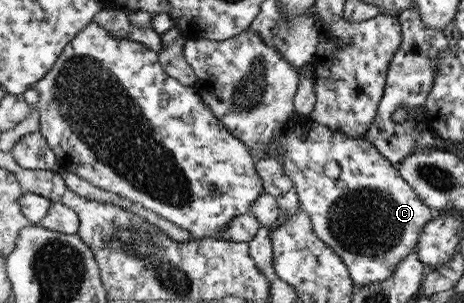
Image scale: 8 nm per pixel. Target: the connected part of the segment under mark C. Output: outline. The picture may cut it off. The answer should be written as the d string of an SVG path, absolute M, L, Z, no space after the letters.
M292 115L292 117L288 119L288 122L285 123L284 130L281 131L281 136L279 136L273 144L266 147L267 158L273 159L276 152L279 150L284 153L283 171L285 171L285 175L292 180L295 186L301 209L308 213L314 225L316 235L319 236L329 248L336 252L337 255L343 257L344 263L348 266L348 271L351 273L352 282L355 286L385 282L386 279L391 278L392 274L396 271L396 267L400 265L406 256L412 253L412 250L417 246L420 235L424 230L424 225L436 214L428 204L425 204L419 198L412 184L401 176L400 169L393 165L375 144L361 138L349 138L349 136L345 136L345 134L341 134L341 132L335 132L327 128L327 126L321 126L313 122L310 115L299 115L297 118L295 118L295 115Z

